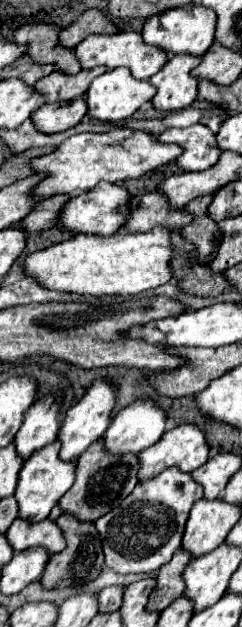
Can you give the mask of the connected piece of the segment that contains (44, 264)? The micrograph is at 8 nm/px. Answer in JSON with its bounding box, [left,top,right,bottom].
[26,228,174,296]

